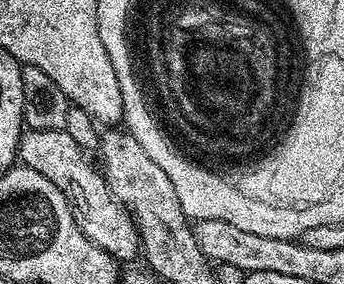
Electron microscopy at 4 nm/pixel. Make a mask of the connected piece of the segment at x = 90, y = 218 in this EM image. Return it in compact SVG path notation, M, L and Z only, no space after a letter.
M66 128L56 131L31 129L23 132L22 140L18 142L18 157L25 168L40 171L44 179L56 183L59 191L70 200L80 231L84 231L84 235L92 239L96 247L111 253L119 263L133 262L133 257L139 256L138 228L134 226L129 211L110 194L101 168L95 162L94 165L90 162L91 154L72 139Z

